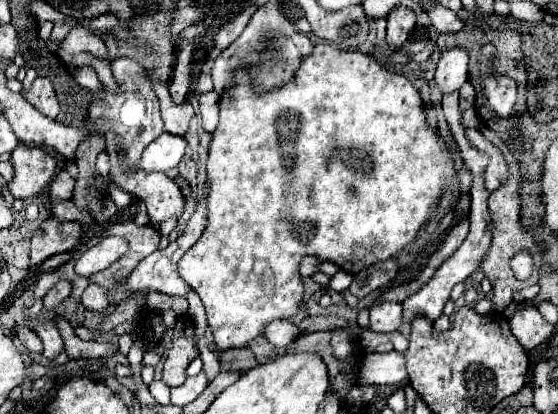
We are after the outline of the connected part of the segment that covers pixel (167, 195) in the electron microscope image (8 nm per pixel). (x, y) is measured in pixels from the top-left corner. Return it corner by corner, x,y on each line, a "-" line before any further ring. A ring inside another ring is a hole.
128,57
114,59
110,65
120,85
120,91
116,95
106,91
104,101
94,101
90,109
90,129
96,129
106,137
106,151
110,155
112,179
120,189
132,193
134,197
146,203
152,221
162,223
170,217
180,219
184,211
184,195
178,189
178,185
164,173
134,171
136,159
140,159
140,153
146,149
146,145
150,145
158,135
164,133
164,121
160,117
158,97
150,85
150,67
144,67
142,63

